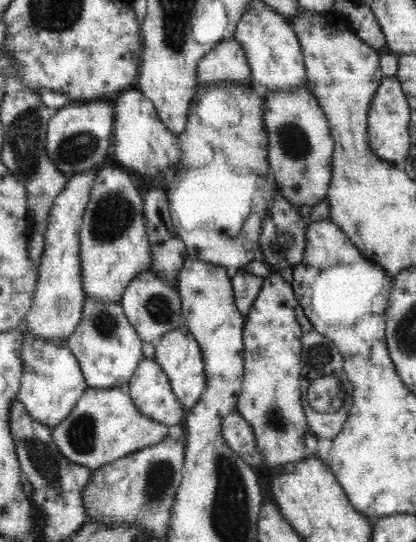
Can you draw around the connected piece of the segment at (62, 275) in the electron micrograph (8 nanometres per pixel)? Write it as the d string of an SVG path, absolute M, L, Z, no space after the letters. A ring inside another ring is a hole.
M99 163L93 169L87 169L83 173L77 173L69 177L65 189L54 199L53 207L48 215L49 225L45 233L45 251L38 264L37 291L33 305L26 313L21 329L34 335L43 341L67 340L72 331L77 329L82 318L83 303L86 294L83 290L82 266L81 266L81 223L87 207L90 191L93 187L97 172L103 163ZM61 303L69 303L65 311L61 311Z

